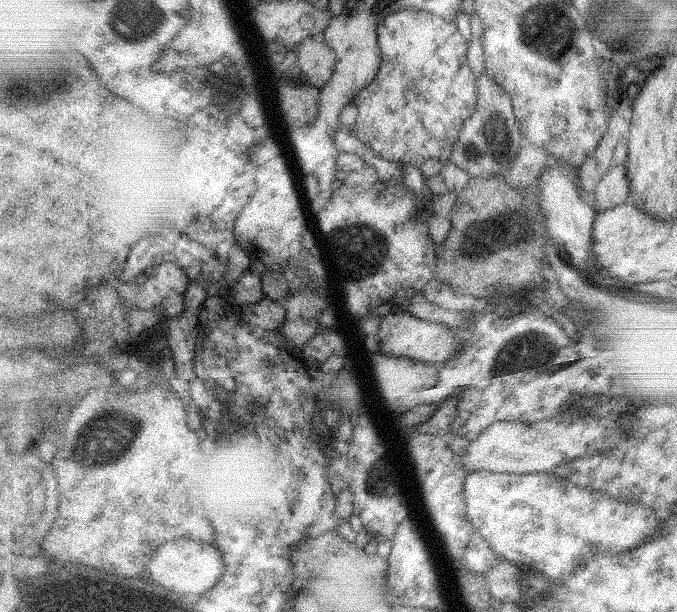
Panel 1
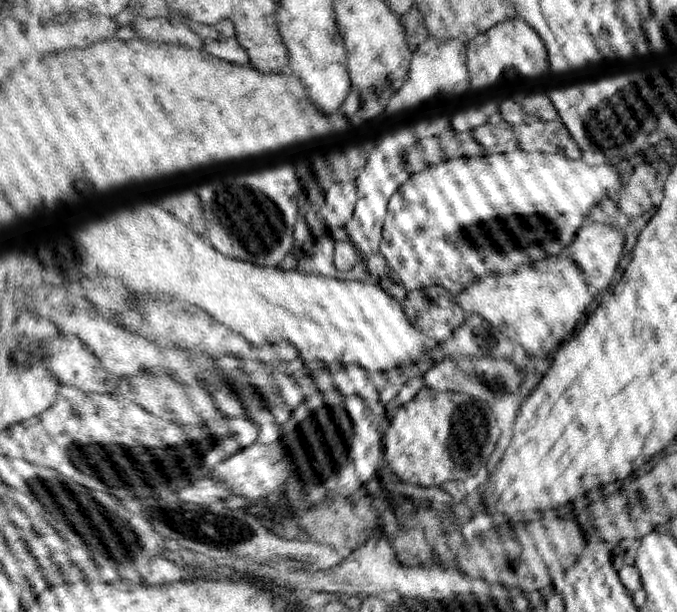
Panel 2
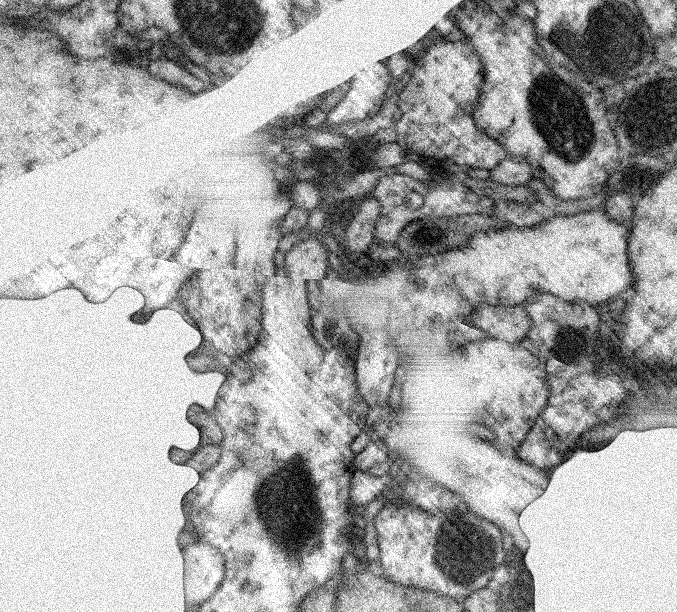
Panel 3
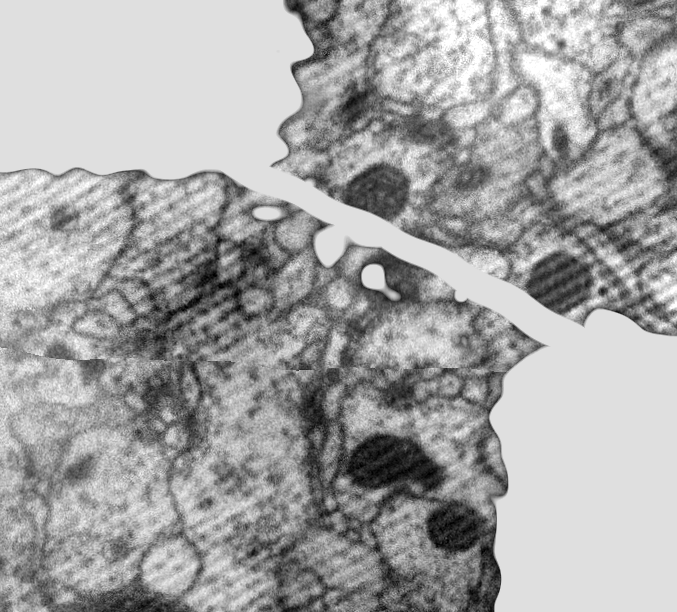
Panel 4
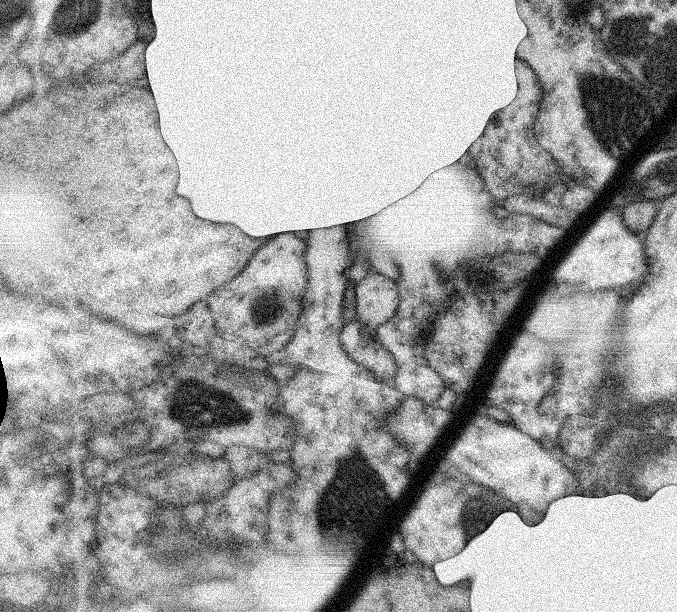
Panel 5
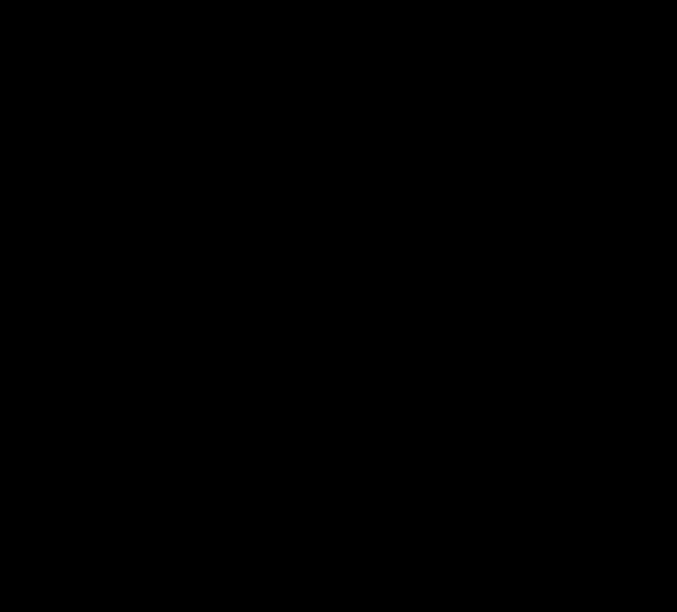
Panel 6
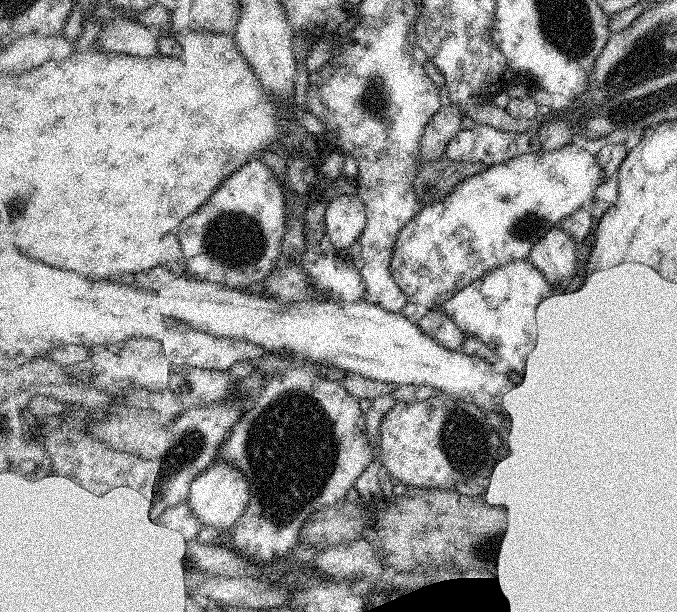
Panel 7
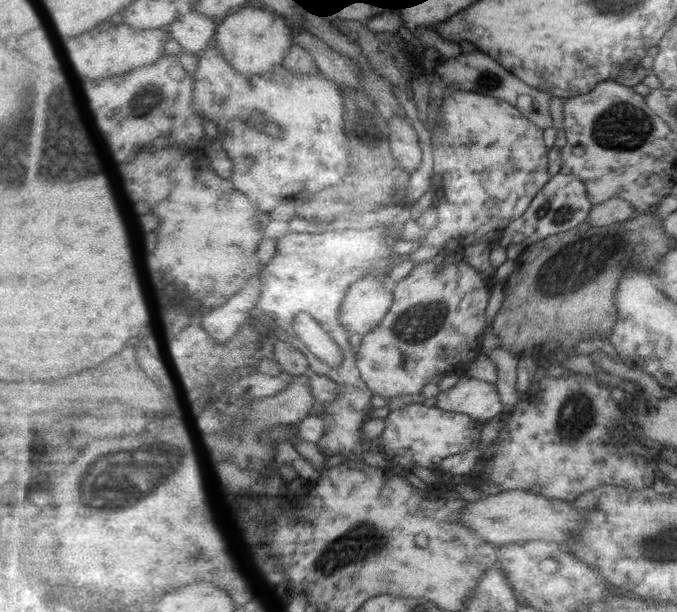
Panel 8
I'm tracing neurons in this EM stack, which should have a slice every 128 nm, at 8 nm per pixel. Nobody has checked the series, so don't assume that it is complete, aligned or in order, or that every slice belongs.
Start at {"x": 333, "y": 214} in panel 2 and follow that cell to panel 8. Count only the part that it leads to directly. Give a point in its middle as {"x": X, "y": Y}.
{"x": 369, "y": 301}

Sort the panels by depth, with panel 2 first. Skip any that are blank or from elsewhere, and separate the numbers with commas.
2, 7, 5, 3, 4, 1, 8

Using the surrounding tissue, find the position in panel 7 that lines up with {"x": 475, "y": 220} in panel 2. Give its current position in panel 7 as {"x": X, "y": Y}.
{"x": 475, "y": 239}

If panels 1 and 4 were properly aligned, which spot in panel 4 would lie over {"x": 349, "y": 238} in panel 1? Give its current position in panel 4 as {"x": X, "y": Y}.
{"x": 370, "y": 184}

